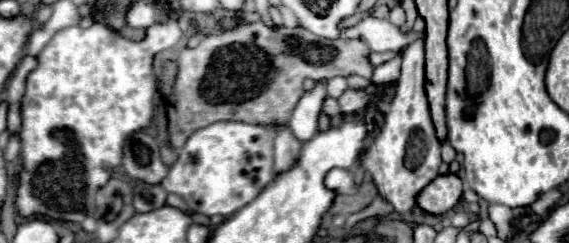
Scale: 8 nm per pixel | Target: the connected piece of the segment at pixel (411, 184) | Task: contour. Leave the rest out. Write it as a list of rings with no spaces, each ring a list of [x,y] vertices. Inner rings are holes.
[[[419,38],[411,42],[403,52],[395,98],[385,114],[385,124],[379,136],[369,144],[369,150],[363,158],[363,168],[373,176],[379,196],[387,200],[397,214],[411,214],[419,210],[419,192],[439,176],[439,164],[441,144],[435,136],[425,96],[425,42]]]

